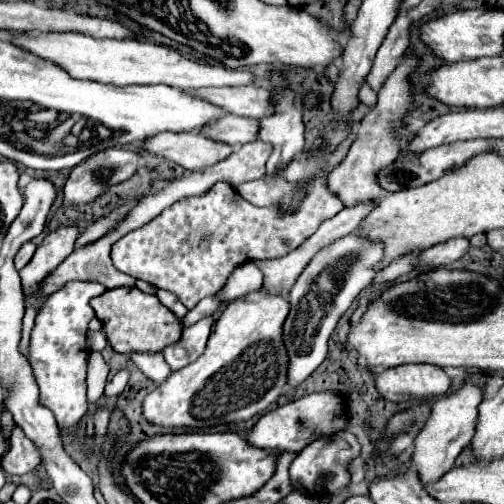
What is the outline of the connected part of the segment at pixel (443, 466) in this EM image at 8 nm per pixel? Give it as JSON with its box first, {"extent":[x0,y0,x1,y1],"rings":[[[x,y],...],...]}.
{"extent":[410,384,482,482],"rings":[[[466,384],[456,394],[444,396],[432,406],[432,418],[428,418],[428,426],[424,426],[420,438],[416,438],[416,444],[412,446],[410,454],[412,464],[416,466],[418,476],[424,478],[424,482],[436,482],[440,474],[446,474],[454,466],[462,448],[470,444],[476,428],[480,402],[482,402],[482,390],[478,386]]]}

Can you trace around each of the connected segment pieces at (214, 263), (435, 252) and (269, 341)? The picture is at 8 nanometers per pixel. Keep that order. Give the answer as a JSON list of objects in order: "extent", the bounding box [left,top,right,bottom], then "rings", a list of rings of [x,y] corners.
[{"extent":[112,180,344,310],"rings":[[[324,180],[308,186],[302,206],[292,214],[280,214],[274,208],[256,208],[240,198],[232,186],[218,182],[206,194],[176,202],[142,228],[120,238],[112,246],[112,264],[132,278],[172,292],[192,310],[202,298],[216,294],[236,266],[248,260],[280,258],[292,252],[314,234],[320,222],[332,218],[342,208],[344,204],[330,194]]]},{"extent":[416,238,470,268],"rings":[[[454,238],[454,240],[448,240],[448,242],[442,242],[442,244],[436,244],[428,250],[424,250],[418,260],[416,260],[416,266],[422,266],[422,268],[444,268],[448,266],[450,262],[462,258],[470,248],[470,242],[466,238]]]},{"extent":[142,290,288,428],"rings":[[[256,290],[240,300],[230,302],[218,316],[208,338],[204,354],[192,364],[172,372],[166,382],[152,390],[142,402],[142,416],[146,422],[160,428],[210,428],[218,424],[250,420],[254,414],[266,410],[286,386],[288,354],[282,342],[282,324],[288,316],[288,300],[282,296],[268,296]]]}]

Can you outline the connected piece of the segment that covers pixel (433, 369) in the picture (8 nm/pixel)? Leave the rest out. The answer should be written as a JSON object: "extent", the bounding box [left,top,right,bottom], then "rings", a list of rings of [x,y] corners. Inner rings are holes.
{"extent":[376,364,452,402],"rings":[[[402,364],[376,374],[378,392],[392,402],[442,396],[450,386],[452,380],[446,372],[432,364]]]}

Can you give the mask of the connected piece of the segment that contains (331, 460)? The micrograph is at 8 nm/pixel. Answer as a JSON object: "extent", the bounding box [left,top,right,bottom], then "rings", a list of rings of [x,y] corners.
{"extent":[290,430,360,496],"rings":[[[348,430],[328,436],[328,438],[320,438],[316,442],[312,442],[308,448],[304,448],[292,462],[290,466],[290,478],[292,478],[292,486],[296,490],[296,482],[302,490],[308,490],[310,494],[320,494],[320,496],[332,496],[336,492],[340,492],[342,488],[346,488],[350,484],[350,474],[348,474],[348,462],[352,462],[352,458],[360,456],[360,442],[356,440],[356,436]]]}

